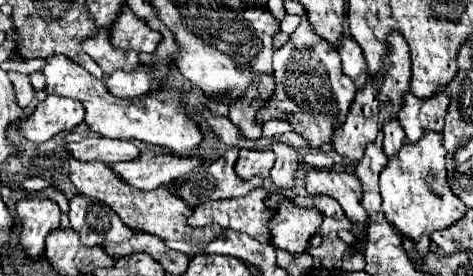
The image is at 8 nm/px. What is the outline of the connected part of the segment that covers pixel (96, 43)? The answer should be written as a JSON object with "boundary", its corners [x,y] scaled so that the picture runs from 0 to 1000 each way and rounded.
{"boundary":[[[218,105],[205,112],[205,134],[175,149],[175,185],[218,250],[222,272],[235,272],[243,250],[285,257],[298,236],[298,221],[268,221],[268,192],[243,178],[230,149],[230,127]]]}

